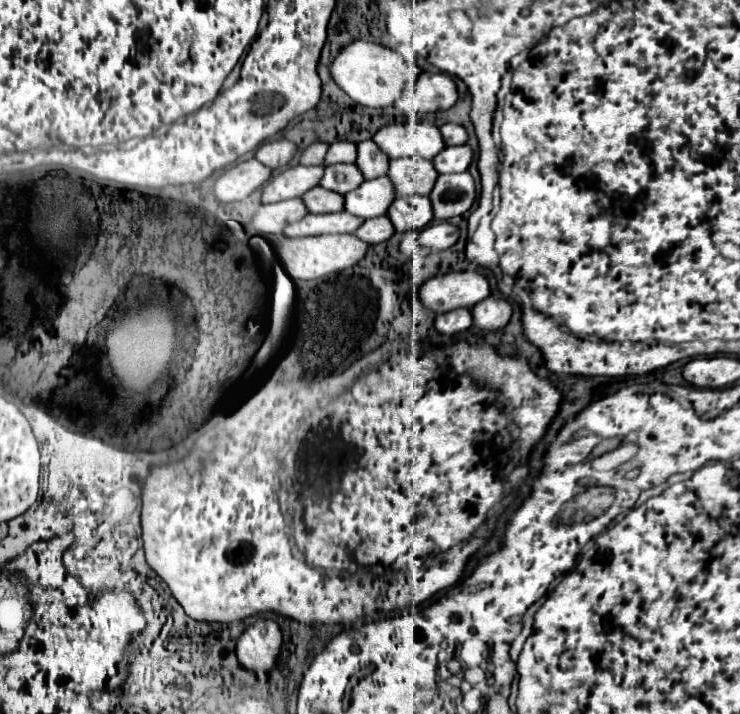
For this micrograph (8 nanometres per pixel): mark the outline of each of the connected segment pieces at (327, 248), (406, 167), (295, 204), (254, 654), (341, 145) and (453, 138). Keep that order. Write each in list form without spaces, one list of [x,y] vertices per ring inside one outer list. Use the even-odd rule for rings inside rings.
[[[323,234],[309,238],[281,238],[277,240],[277,254],[293,280],[313,280],[337,270],[355,266],[365,254],[369,244],[353,234]]]
[[[395,158],[391,160],[387,176],[393,180],[399,196],[405,194],[423,194],[427,196],[435,186],[439,172],[433,166],[433,160],[425,158]]]
[[[293,198],[287,202],[275,202],[275,204],[263,204],[253,216],[255,234],[261,234],[261,236],[281,234],[287,224],[297,222],[307,214],[309,210],[301,198]]]
[[[257,620],[237,640],[237,658],[241,666],[255,674],[271,672],[281,654],[283,636],[273,620]]]
[[[333,142],[329,146],[325,164],[339,164],[339,162],[355,162],[357,146],[353,142]]]
[[[445,124],[441,126],[441,132],[443,132],[443,138],[445,138],[445,144],[447,146],[457,146],[457,144],[467,144],[469,140],[469,134],[467,130],[461,126],[461,124]]]

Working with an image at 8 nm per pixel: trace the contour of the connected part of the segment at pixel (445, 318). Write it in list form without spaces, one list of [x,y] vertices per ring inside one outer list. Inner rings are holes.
[[[457,308],[455,312],[443,312],[435,316],[435,328],[441,334],[457,334],[471,328],[473,316],[469,308]]]

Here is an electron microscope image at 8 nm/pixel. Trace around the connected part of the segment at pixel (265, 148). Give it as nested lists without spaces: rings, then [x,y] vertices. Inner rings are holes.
[[[281,138],[281,140],[265,142],[263,146],[259,146],[259,150],[255,152],[255,158],[269,168],[281,168],[281,166],[291,162],[295,152],[297,152],[295,142],[291,142],[287,138]]]

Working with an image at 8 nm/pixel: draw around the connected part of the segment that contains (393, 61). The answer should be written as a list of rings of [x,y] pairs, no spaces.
[[[357,40],[349,46],[345,46],[335,62],[331,64],[331,76],[333,80],[359,104],[369,106],[369,108],[383,108],[391,106],[397,98],[401,98],[407,80],[411,72],[411,84],[415,84],[417,76],[421,74],[421,68],[413,62],[411,68],[407,62],[401,62],[401,54],[393,52],[387,46],[375,44],[375,42],[363,42]]]

